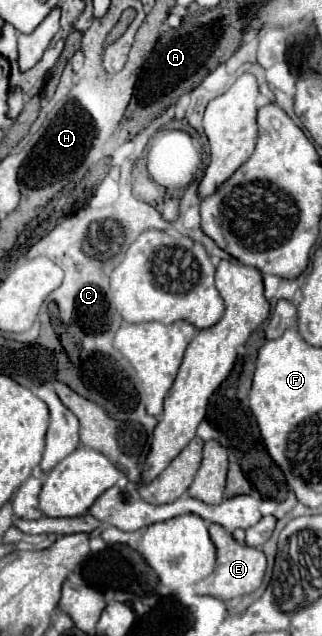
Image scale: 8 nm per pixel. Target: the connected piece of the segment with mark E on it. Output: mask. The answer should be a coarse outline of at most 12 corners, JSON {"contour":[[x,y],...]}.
{"contour":[[210,523],[214,573],[196,593],[218,599],[256,591],[266,555]]}

